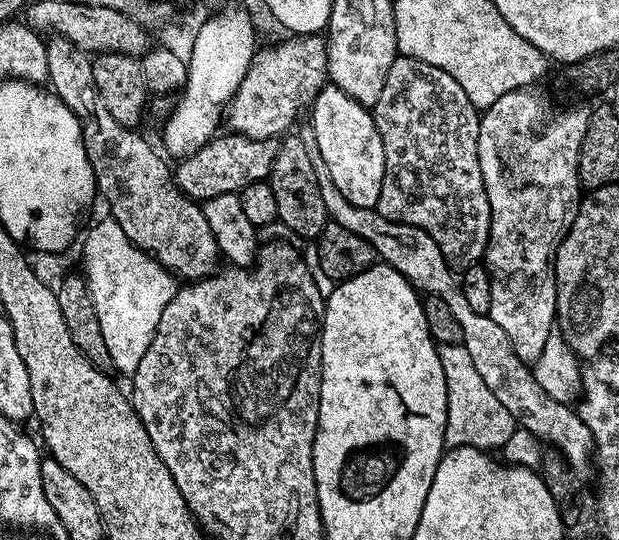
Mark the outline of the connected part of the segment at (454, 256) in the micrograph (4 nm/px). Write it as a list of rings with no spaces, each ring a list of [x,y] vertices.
[[[397,57],[390,65],[390,73],[386,73],[382,97],[378,97],[374,114],[384,150],[382,193],[375,210],[382,217],[414,225],[430,233],[453,273],[462,273],[467,267],[477,266],[488,250],[492,220],[482,169],[478,165],[478,108],[450,73],[434,69],[434,65],[426,65],[426,61]]]

